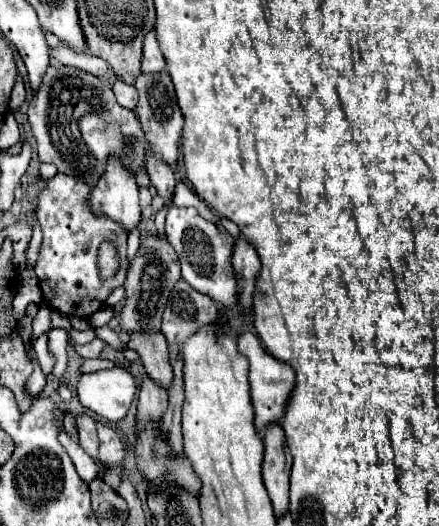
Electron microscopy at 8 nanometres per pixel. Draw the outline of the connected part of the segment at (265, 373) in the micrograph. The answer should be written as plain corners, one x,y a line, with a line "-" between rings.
245,332
237,338
237,350
239,354
243,354
247,360
249,360
249,386
251,386
251,404
253,404
253,410
255,410
255,426
257,430
265,428
267,424
271,422
279,422
283,418
283,406
289,398
289,392
293,390
295,386
295,374
293,370
273,358
259,342
259,338
251,332

